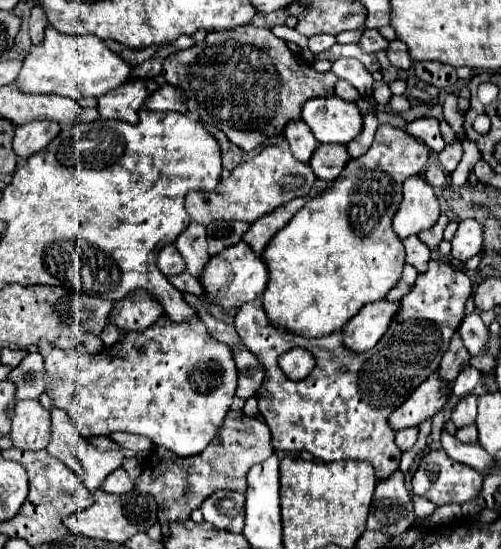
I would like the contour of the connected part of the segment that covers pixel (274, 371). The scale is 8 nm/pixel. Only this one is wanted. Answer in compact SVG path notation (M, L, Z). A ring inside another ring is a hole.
M431 259L429 261L429 271L421 273L417 277L417 283L413 285L411 293L401 299L401 313L395 317L393 325L389 327L387 335L371 349L365 353L353 353L353 351L343 351L343 341L339 337L325 335L325 337L315 337L307 339L301 335L295 335L291 331L283 331L275 327L263 309L261 299L255 299L243 307L237 309L235 315L235 329L241 337L241 343L245 343L263 363L265 367L265 383L257 391L259 399L259 411L265 417L267 427L271 429L271 443L275 449L281 451L303 451L307 449L315 457L323 461L337 461L337 459L363 459L369 461L375 469L377 479L389 477L401 461L401 451L395 445L395 433L387 427L387 415L411 395L411 391L421 385L429 375L433 375L449 347L451 335L459 329L463 317L465 317L465 305L467 299L473 293L473 281L457 267L443 259ZM293 347L303 347L307 349L317 365L311 375L299 383L295 381L285 381L285 375L281 373L277 365L277 357L283 351L289 351Z

